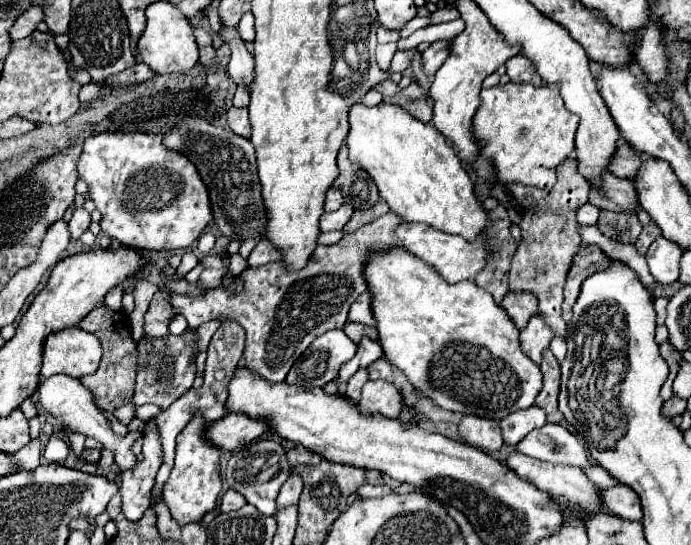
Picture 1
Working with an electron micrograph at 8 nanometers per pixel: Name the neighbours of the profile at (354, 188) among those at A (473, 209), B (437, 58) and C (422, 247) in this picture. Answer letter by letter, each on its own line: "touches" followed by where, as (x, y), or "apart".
A: touches (363, 168)
B: apart
C: apart

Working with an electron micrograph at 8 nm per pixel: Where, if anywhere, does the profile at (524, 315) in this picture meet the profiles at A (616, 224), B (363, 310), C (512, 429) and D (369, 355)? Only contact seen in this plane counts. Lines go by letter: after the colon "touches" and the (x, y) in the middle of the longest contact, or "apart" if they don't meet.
A: apart
B: apart
C: apart
D: apart

